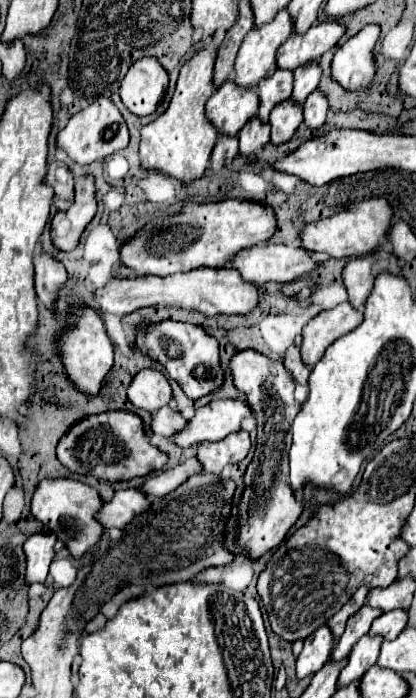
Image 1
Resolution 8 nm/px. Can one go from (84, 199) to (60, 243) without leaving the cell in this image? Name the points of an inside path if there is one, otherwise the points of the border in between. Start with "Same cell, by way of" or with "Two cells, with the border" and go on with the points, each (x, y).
Same cell, by way of (69, 237)

